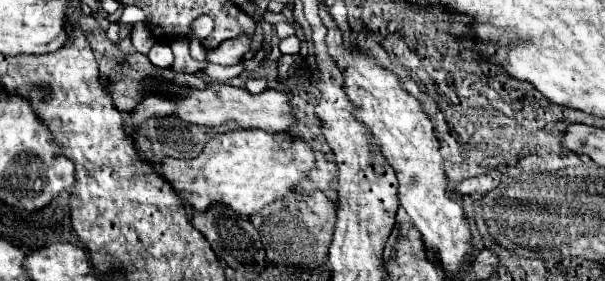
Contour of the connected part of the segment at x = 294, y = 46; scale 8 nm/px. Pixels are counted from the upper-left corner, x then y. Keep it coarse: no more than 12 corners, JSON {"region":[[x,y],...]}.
{"region":[[292,35],[279,42],[282,54],[298,54],[300,40]]}

